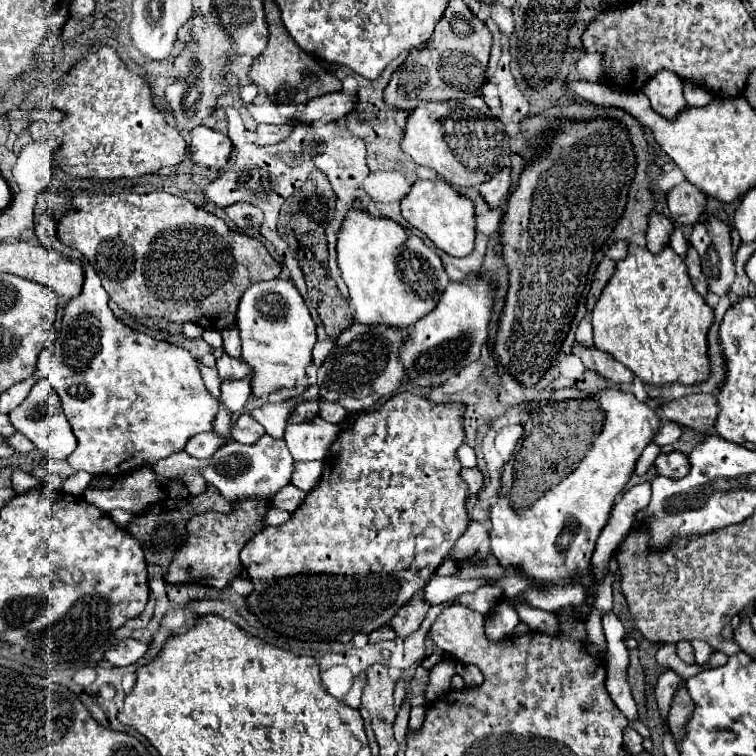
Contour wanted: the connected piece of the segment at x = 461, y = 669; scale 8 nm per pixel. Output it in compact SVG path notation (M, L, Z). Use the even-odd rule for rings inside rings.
M458 664L456 670L458 670L458 674L464 678L466 686L472 688L472 686L480 686L480 684L482 684L482 678L480 678L476 666L464 666L464 664Z

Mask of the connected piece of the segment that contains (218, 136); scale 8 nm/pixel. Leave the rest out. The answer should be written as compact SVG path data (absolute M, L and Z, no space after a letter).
M204 124L200 128L192 128L188 154L196 164L220 170L226 166L230 152L232 152L232 142L226 134L206 128Z

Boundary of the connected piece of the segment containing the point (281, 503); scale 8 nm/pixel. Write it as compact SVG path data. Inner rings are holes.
M292 484L280 488L280 492L276 492L272 498L270 498L270 508L280 508L280 510L286 510L286 512L292 512L300 506L300 502L304 500L304 492Z

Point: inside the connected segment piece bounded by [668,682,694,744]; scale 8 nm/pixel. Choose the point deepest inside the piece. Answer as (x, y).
(682, 707)

